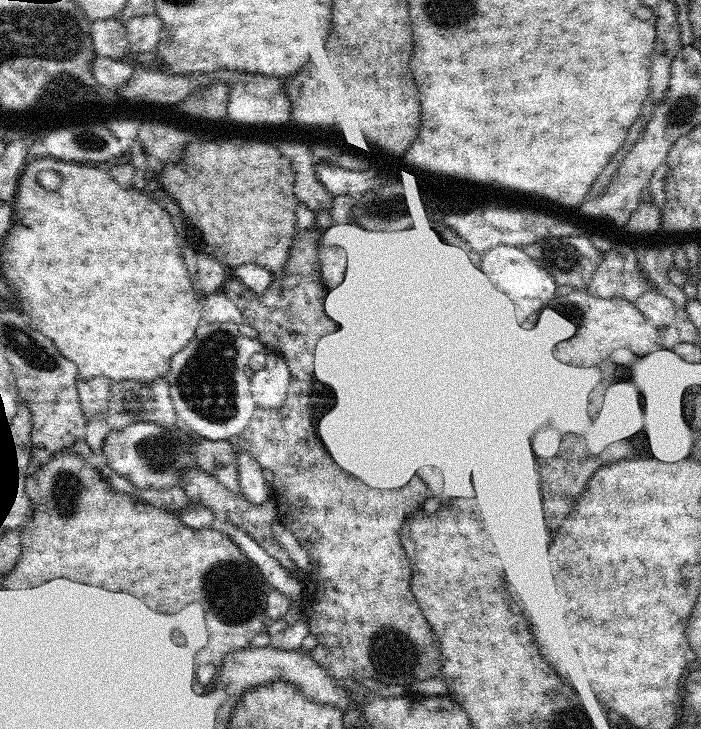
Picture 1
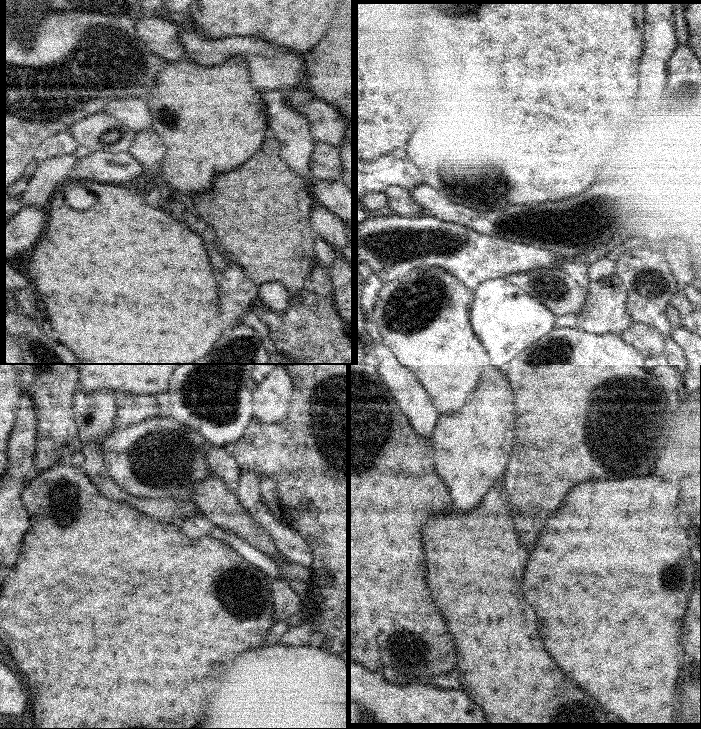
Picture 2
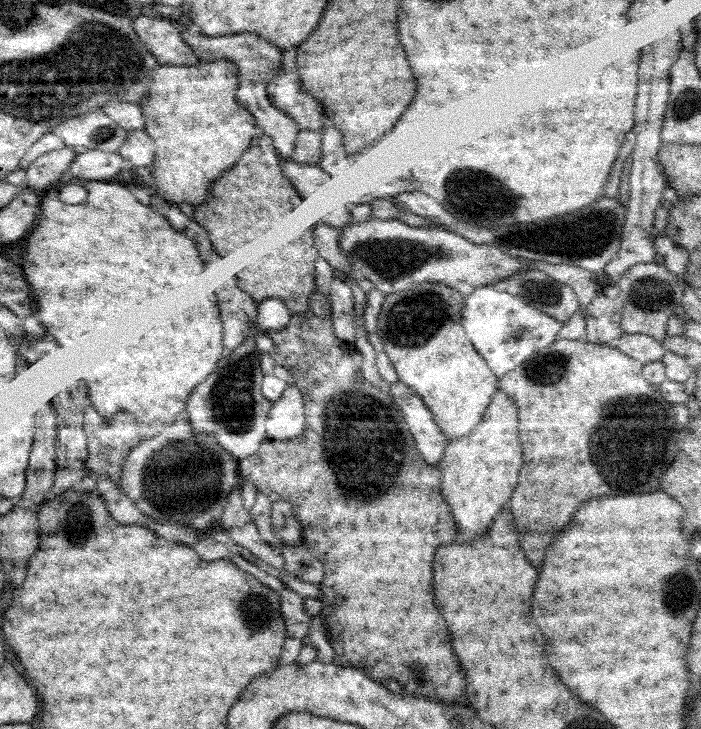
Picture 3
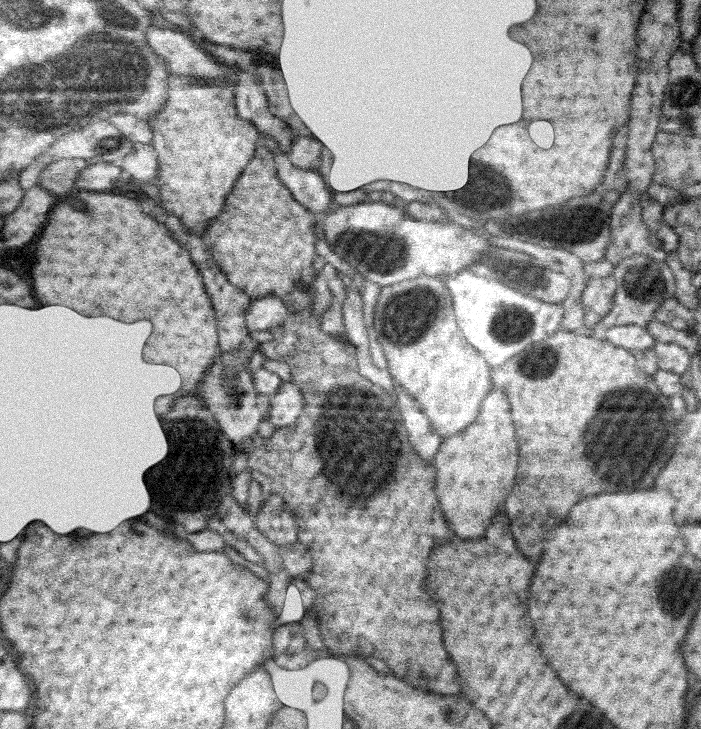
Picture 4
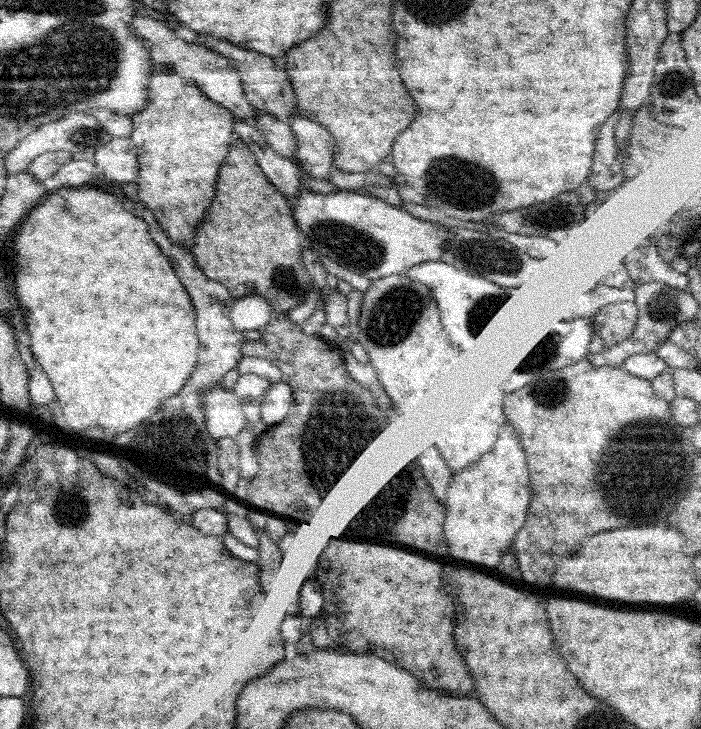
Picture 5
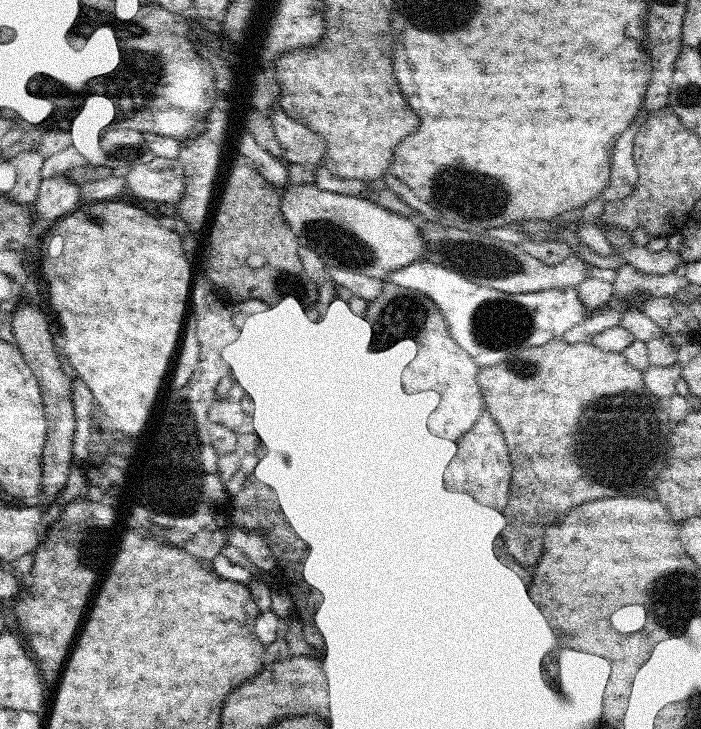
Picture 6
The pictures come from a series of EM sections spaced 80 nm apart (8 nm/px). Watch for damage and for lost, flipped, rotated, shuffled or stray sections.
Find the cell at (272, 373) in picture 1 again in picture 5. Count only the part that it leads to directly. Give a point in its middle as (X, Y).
(275, 407)

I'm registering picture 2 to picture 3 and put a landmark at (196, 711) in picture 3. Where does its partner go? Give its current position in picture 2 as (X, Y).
(184, 697)

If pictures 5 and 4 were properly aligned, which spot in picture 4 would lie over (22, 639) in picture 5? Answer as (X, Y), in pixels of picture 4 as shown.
(25, 655)

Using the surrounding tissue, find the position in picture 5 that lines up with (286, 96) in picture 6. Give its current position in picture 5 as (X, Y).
(297, 94)

